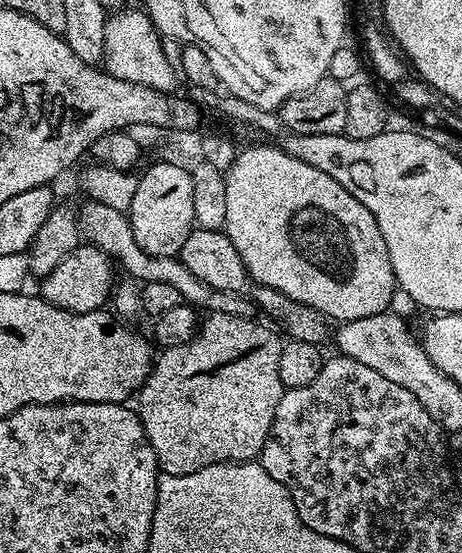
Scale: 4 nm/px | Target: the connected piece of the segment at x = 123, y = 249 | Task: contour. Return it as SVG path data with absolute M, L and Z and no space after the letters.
M89 200L85 202L82 208L79 208L77 224L81 227L82 237L97 248L102 248L120 267L122 264L134 276L130 276L134 281L147 284L151 282L167 282L167 286L173 287L174 290L179 290L184 303L198 310L204 310L206 313L226 312L227 314L244 317L250 315L249 306L251 307L251 304L249 300L247 302L240 295L213 289L207 282L197 278L192 273L192 270L188 269L179 258L147 254L147 250L143 250L143 246L139 246L139 242L135 242L135 234L131 230L126 213L119 210L111 210L111 206L103 206L99 202Z

